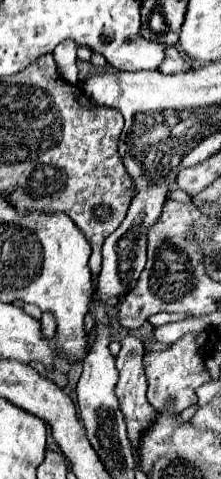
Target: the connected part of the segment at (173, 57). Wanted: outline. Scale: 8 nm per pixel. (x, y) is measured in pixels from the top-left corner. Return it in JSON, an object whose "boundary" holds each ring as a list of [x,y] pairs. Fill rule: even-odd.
{"boundary":[[[167,47],[165,49],[165,59],[159,67],[161,73],[181,73],[181,71],[187,71],[191,69],[191,61],[187,61],[187,57],[179,55],[177,47]]]}

